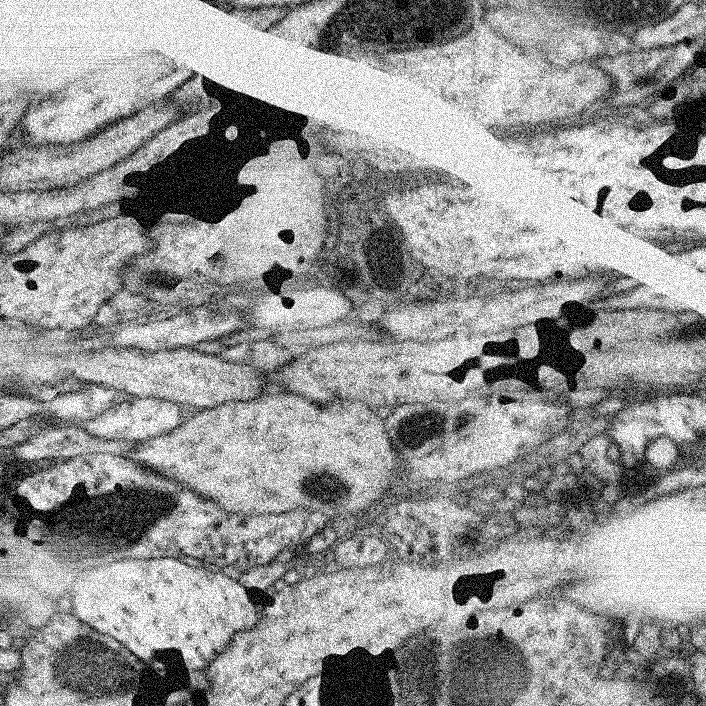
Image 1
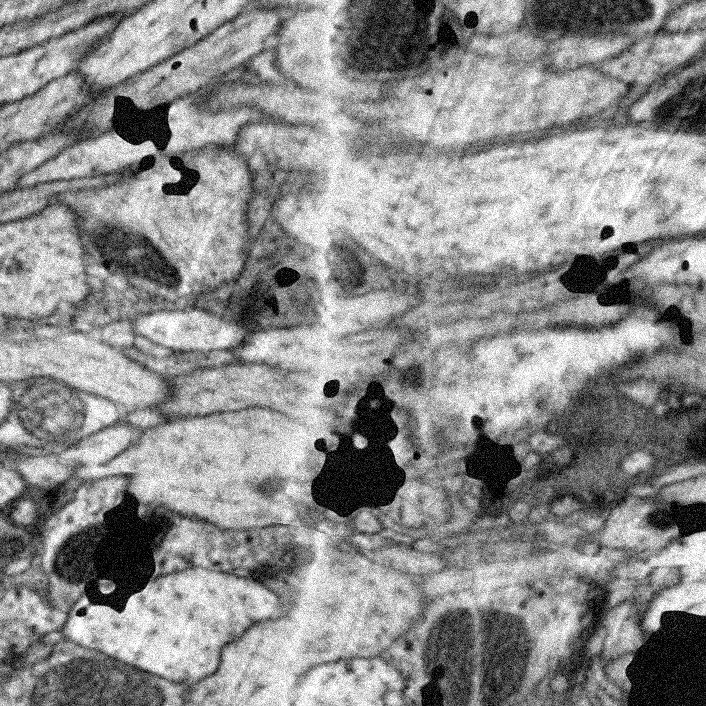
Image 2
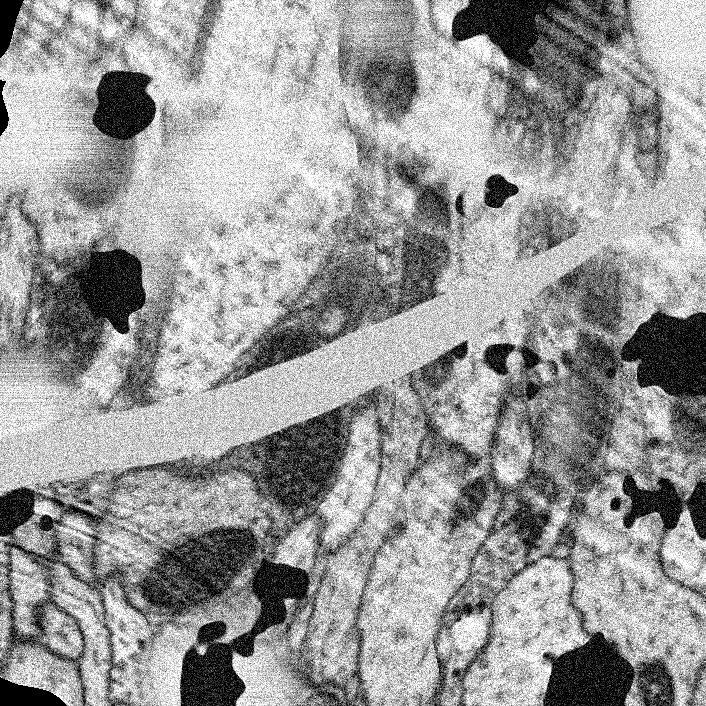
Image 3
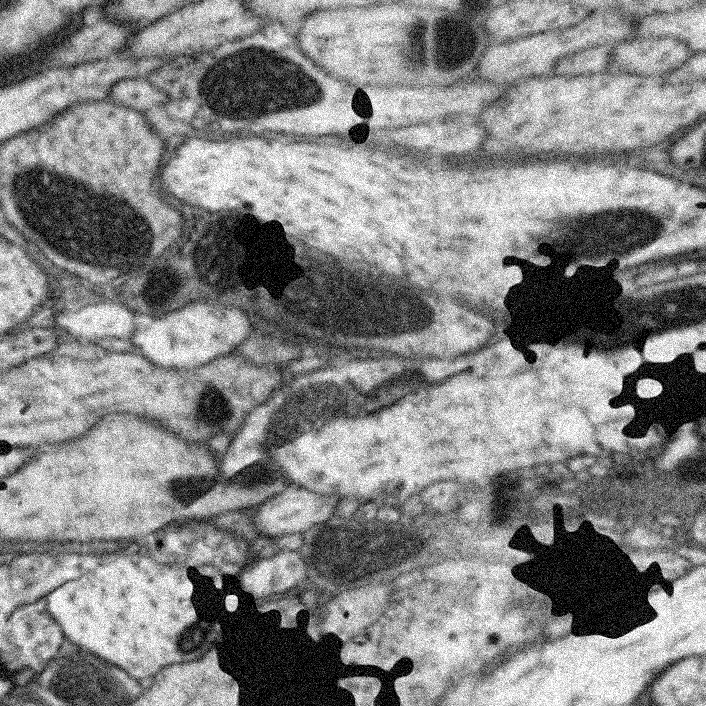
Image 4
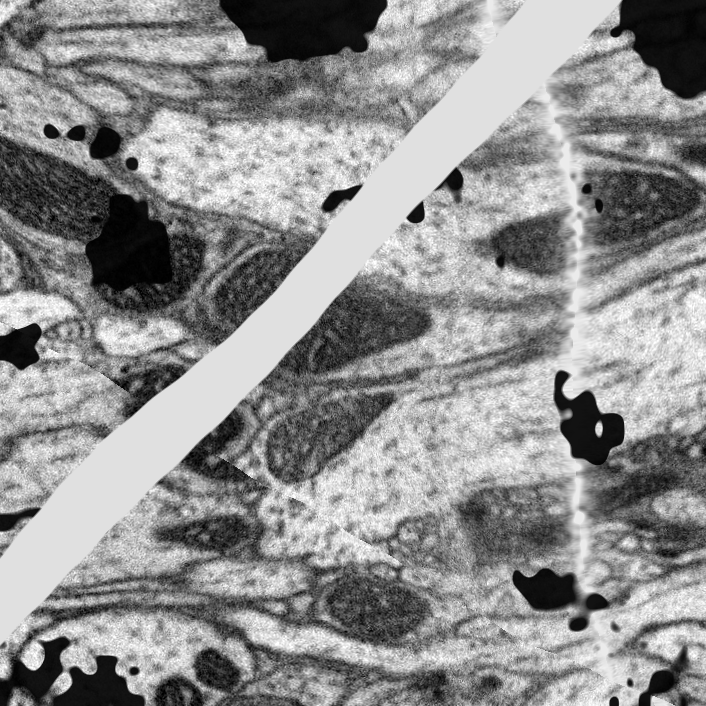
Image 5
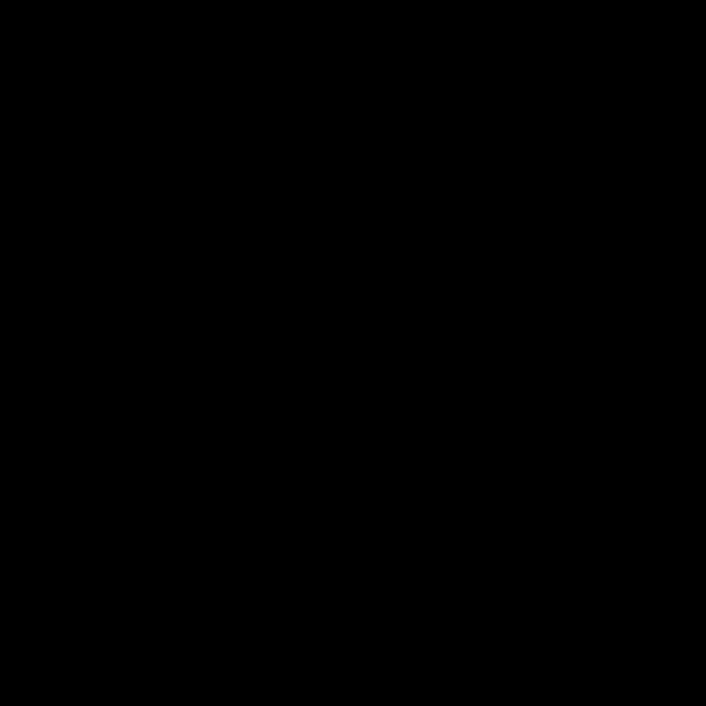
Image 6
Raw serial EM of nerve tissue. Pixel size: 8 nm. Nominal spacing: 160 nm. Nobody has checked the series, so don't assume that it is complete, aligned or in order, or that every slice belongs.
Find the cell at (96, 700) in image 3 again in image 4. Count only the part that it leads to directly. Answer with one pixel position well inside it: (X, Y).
(30, 105)

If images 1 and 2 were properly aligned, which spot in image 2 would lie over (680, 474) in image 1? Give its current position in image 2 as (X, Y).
(624, 475)

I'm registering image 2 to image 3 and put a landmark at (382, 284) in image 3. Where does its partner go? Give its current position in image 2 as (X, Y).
(362, 350)

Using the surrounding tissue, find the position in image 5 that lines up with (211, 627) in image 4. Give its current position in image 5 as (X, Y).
(229, 677)

